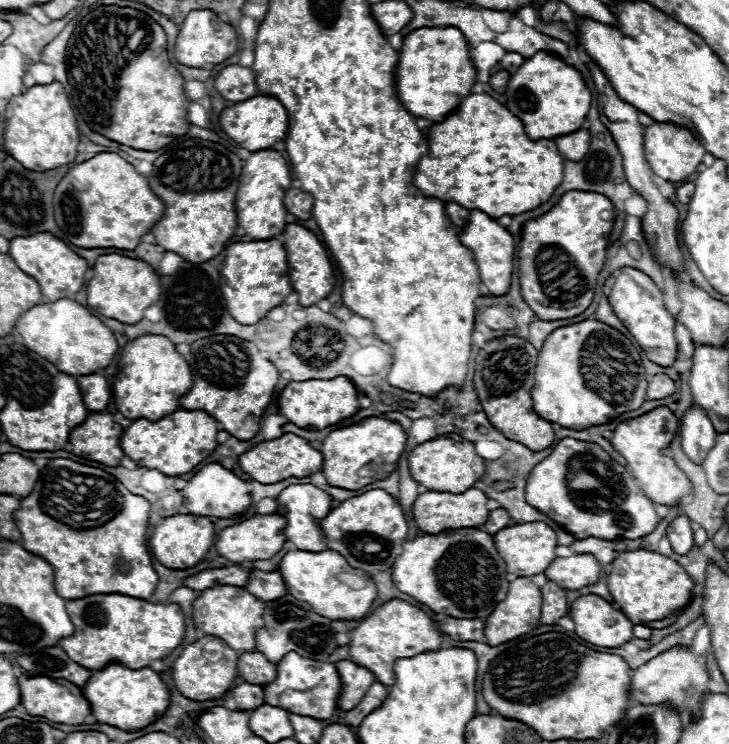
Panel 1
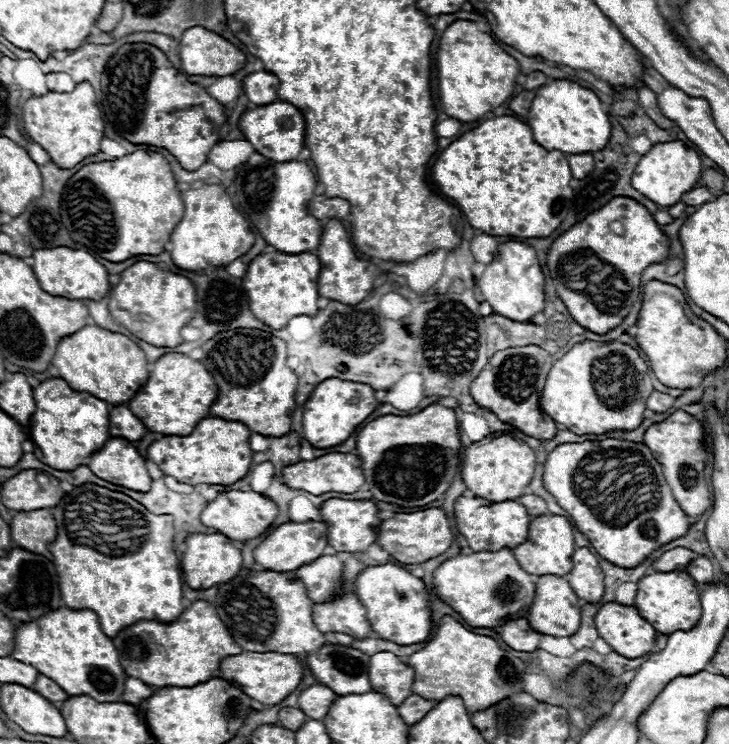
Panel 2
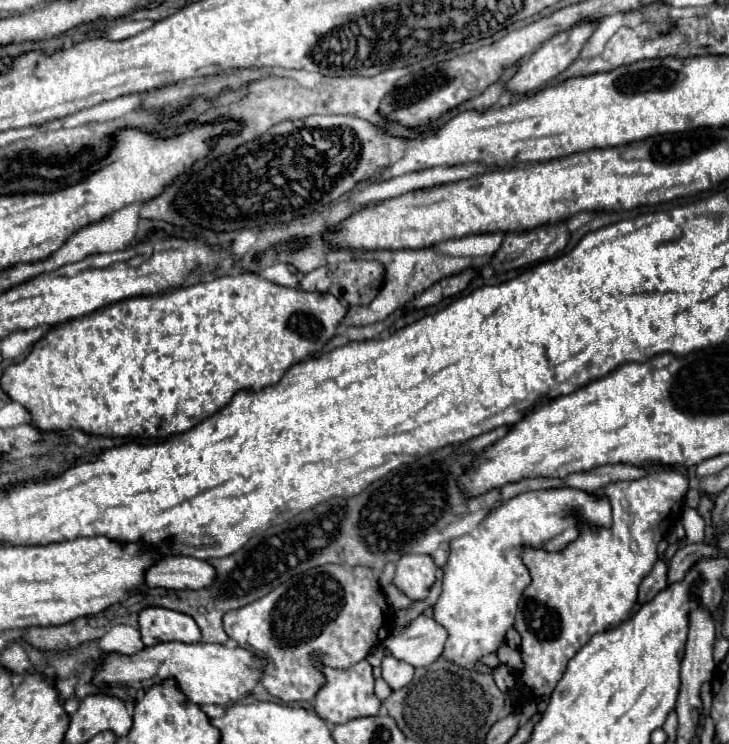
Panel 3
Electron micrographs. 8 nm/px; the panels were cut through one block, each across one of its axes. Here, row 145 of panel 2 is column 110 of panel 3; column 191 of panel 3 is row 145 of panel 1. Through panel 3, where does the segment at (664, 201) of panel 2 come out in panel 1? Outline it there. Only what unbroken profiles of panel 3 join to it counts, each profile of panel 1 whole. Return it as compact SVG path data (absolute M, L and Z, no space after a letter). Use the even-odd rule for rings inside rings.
M654 122L644 130L644 158L650 166L650 170L668 182L682 182L694 172L698 172L698 166L702 162L702 156L706 154L704 146L686 130L678 128L674 124Z

